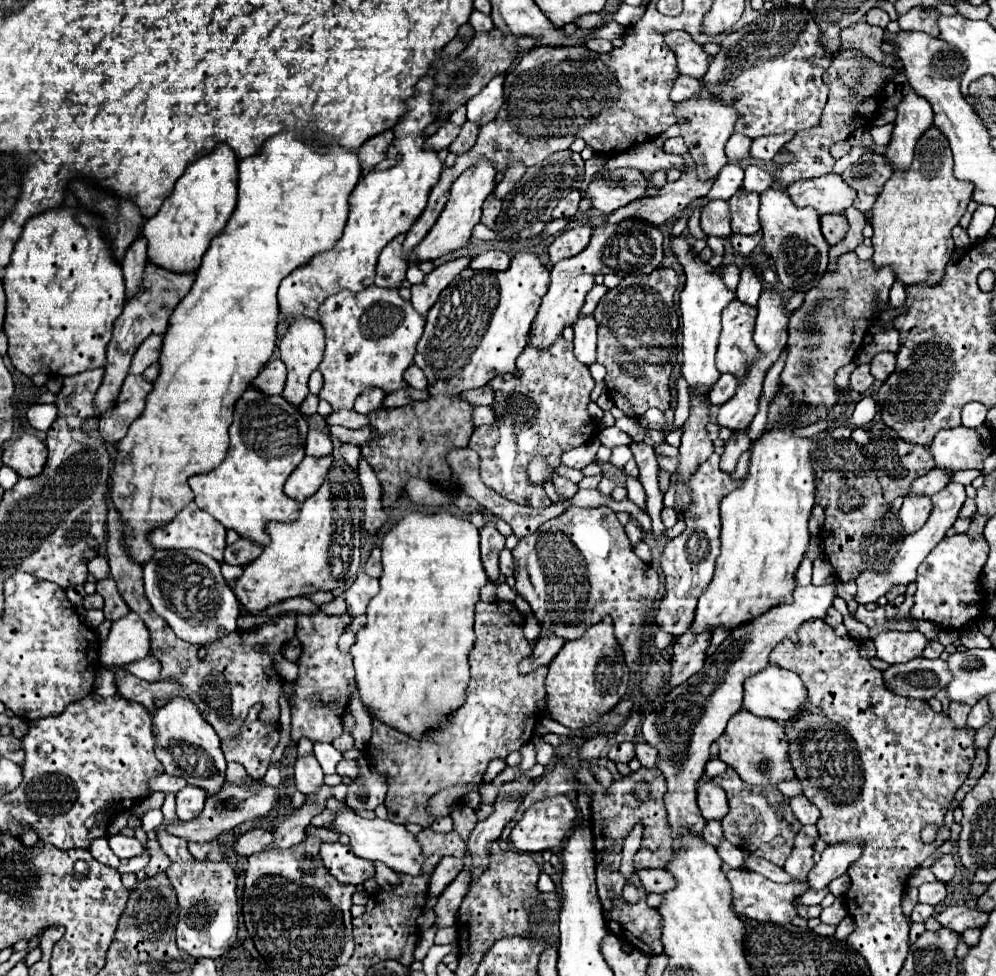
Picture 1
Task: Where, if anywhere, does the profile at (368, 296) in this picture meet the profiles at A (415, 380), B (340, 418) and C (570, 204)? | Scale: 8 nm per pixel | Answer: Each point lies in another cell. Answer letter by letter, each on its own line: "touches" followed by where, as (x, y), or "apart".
A: touches (404, 372)
B: touches (343, 407)
C: apart

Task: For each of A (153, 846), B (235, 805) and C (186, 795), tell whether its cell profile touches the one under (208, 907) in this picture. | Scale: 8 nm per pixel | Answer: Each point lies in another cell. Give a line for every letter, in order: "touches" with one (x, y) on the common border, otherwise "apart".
A: touches (164, 853)
B: touches (174, 834)
C: touches (175, 807)

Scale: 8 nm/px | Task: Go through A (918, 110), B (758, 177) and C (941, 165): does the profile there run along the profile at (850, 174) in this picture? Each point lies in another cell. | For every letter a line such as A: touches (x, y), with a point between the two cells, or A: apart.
A: touches (889, 161)
B: apart
C: touches (880, 190)

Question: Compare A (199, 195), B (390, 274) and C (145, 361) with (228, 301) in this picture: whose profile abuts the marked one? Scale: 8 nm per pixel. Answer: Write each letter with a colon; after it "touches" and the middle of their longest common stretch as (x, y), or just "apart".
A: touches (228, 218)
B: apart
C: touches (161, 348)

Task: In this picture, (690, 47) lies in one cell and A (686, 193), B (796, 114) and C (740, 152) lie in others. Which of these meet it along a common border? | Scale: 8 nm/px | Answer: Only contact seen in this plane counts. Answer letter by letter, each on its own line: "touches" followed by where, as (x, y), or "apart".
A: apart
B: touches (706, 72)
C: apart

